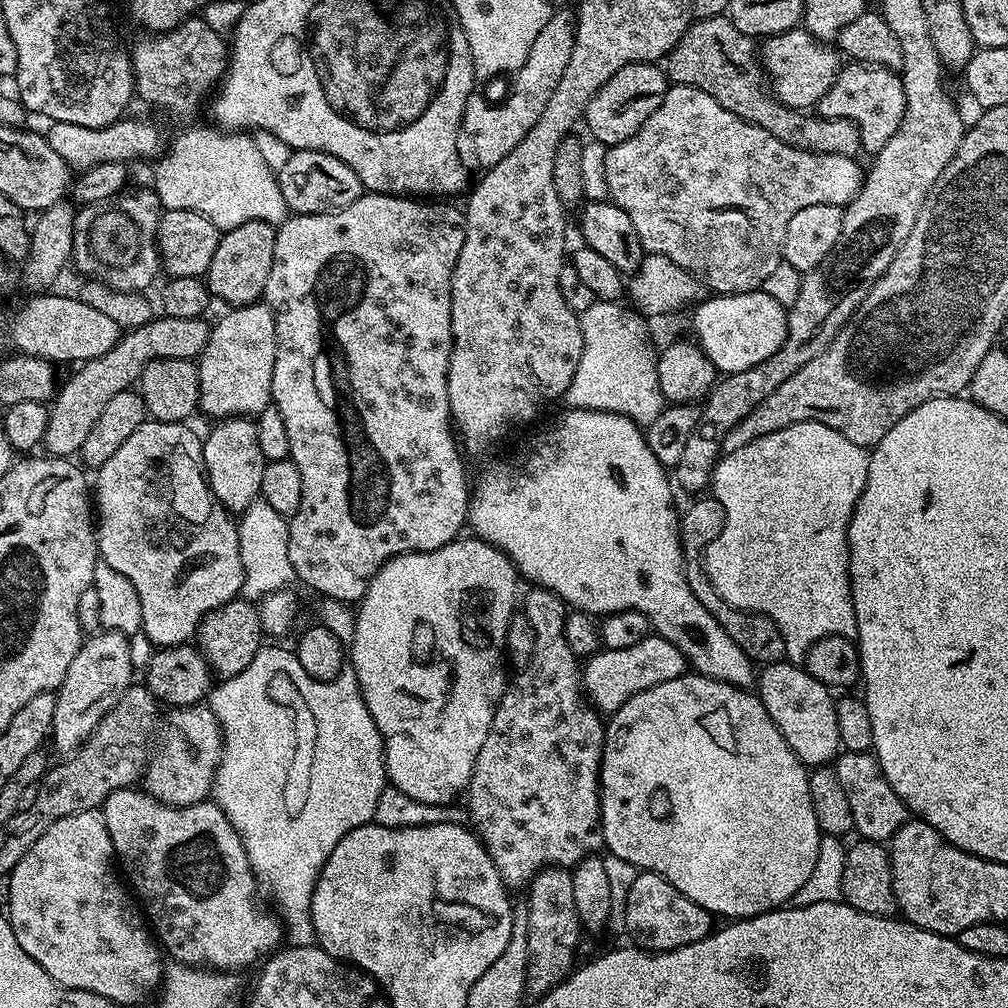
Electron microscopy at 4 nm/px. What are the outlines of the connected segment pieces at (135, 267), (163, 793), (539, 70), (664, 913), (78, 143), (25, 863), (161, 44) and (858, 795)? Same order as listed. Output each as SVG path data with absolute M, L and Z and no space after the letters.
M125 190L118 196L111 196L108 200L83 205L76 213L74 222L74 246L72 260L74 268L85 272L93 281L106 284L116 292L143 293L152 283L157 283L156 275L161 275L160 248L156 245L156 231L160 225L162 209L160 199L155 191L131 192Z
M204 702L191 704L189 708L172 708L170 714L180 720L180 733L168 737L164 747L151 755L148 767L142 773L143 791L158 802L175 808L203 804L209 799L224 749L220 723Z
M553 11L552 16L538 30L538 38L534 38L534 46L530 46L530 54L526 54L526 62L511 77L512 89L504 100L501 108L476 108L469 107L462 125L463 131L468 131L468 136L461 135L456 141L456 148L460 158L469 169L487 170L493 168L526 134L530 134L530 126L538 122L542 110L546 110L546 102L550 102L550 94L554 94L558 81L570 63L570 50L574 46L576 21L573 13Z
M641 871L630 886L630 894L624 907L624 928L633 936L635 943L645 950L669 952L678 946L698 942L714 928L714 917L698 902L682 895L677 888L670 886L666 878L653 872Z
M128 119L115 120L108 128L74 126L74 122L52 122L47 125L46 135L54 154L58 154L58 158L65 160L69 168L77 173L85 172L87 168L93 168L106 162L124 164L129 162L128 160L150 159L149 161L151 161L152 154L157 155L166 144L166 139L164 140L163 134L160 133L159 126L151 124L148 120Z
M103 811L79 812L70 814L66 818L58 818L58 822L54 822L54 826L50 826L50 830L46 830L46 834L42 834L42 838L38 838L38 842L34 842L34 846L30 846L30 850L20 859L18 866L14 866L14 870L10 874L10 894L6 905L6 915L12 924L14 938L18 938L18 946L22 946L22 950L26 950L26 954L30 954L30 958L34 958L34 962L38 962L38 966L42 966L42 970L46 970L46 974L50 974L50 978L54 978L54 982L58 982L64 988L93 992L107 1000L112 1000L117 1006L140 1004L143 1000L150 999L149 1001L151 1001L154 993L161 987L166 964L160 961L160 956L162 957L161 945L154 939L133 893L127 887L124 889L120 885L121 877L119 875L116 877L114 873L108 872L111 870L112 864L114 865L114 853L110 834L106 830Z
M189 18L165 32L140 35L144 36L138 37L136 45L131 45L130 48L135 95L139 99L141 96L146 103L153 104L156 108L165 108L172 116L194 115L199 110L204 95L208 91L211 93L219 85L224 78L224 73L228 70L230 48L225 37L210 30L210 26L206 26L203 18Z
M841 751L834 761L838 774L838 782L842 782L842 790L846 790L846 799L850 801L852 826L863 839L877 842L891 841L897 832L909 819L910 813L902 798L890 786L880 769L875 755L871 751L849 752Z

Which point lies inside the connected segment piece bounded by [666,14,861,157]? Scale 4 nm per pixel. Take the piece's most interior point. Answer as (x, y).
(714, 56)

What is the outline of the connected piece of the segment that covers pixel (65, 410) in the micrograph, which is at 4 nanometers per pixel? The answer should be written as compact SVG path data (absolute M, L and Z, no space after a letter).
M157 315L141 328L125 331L120 341L106 354L93 360L85 360L68 381L59 385L58 391L48 409L48 425L42 441L47 455L72 458L79 453L82 442L86 442L94 422L98 422L102 410L122 390L137 383L144 367L162 358L196 360L204 351L210 331L209 321L204 318L170 318Z

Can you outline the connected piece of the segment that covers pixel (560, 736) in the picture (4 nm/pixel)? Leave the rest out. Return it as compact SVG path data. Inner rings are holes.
M532 586L527 589L529 592L522 596L522 614L530 622L530 626L536 635L534 642L534 654L528 664L519 669L516 681L509 683L504 689L504 696L500 700L500 705L496 707L494 722L490 726L490 734L486 742L482 742L482 750L478 750L478 762L474 762L472 777L466 789L468 796L468 816L473 820L475 831L478 833L484 849L488 851L488 856L494 862L501 880L509 889L515 890L516 887L527 886L532 883L536 873L541 868L567 868L571 869L573 864L577 864L582 858L593 855L601 847L602 837L600 834L600 759L604 753L604 730L605 721L601 713L597 712L588 703L585 693L582 691L582 664L566 646L564 637L564 618L566 615L566 605L558 594L554 594L546 588Z

